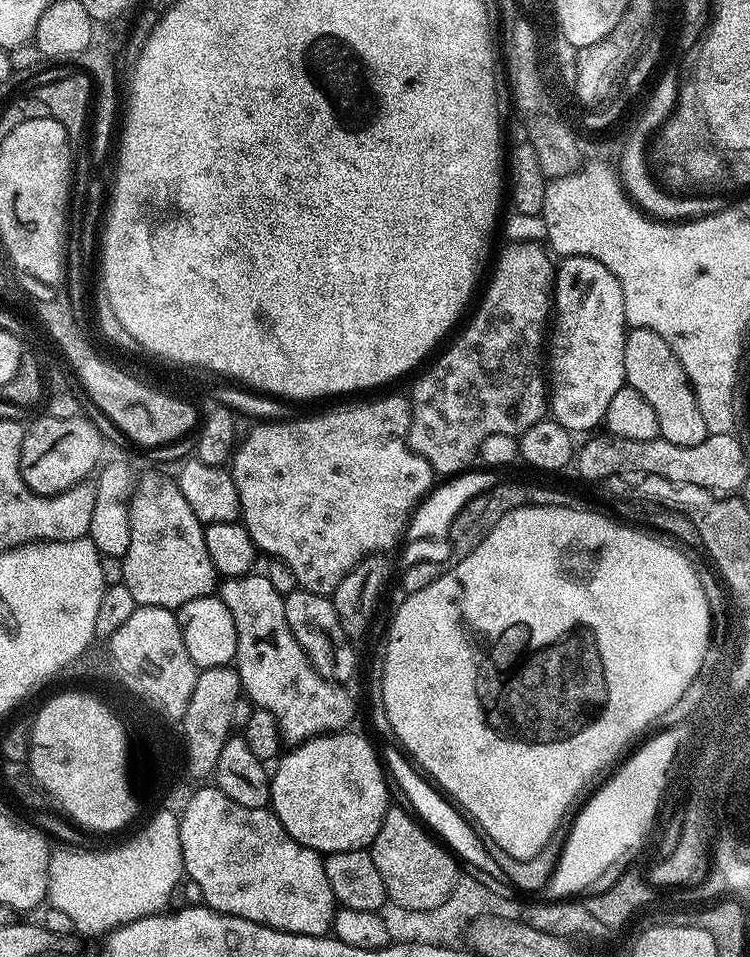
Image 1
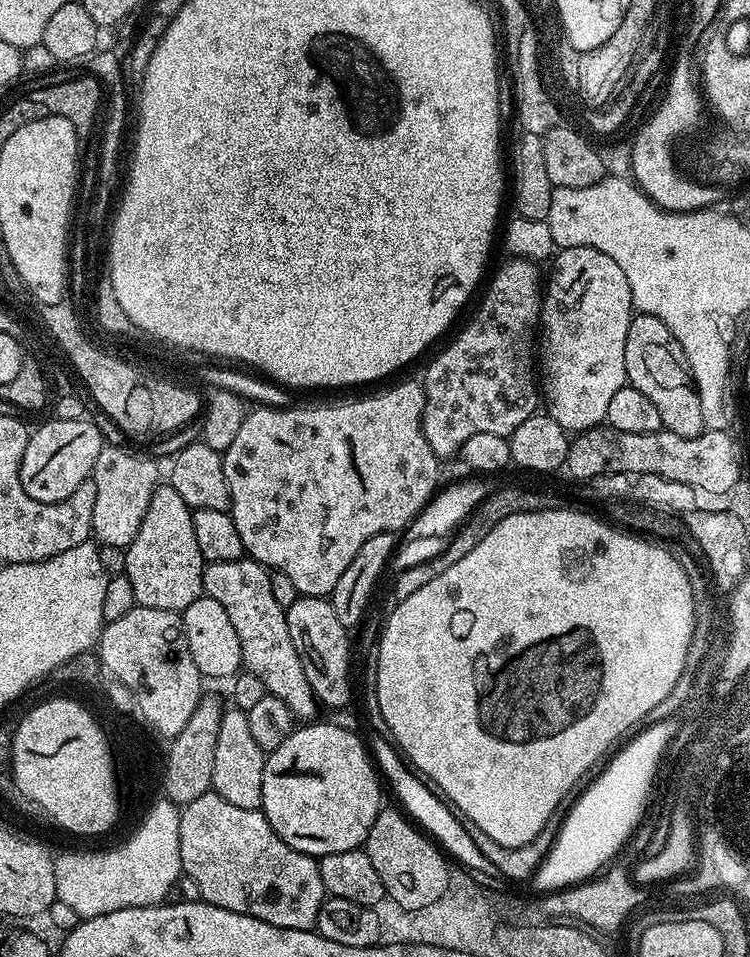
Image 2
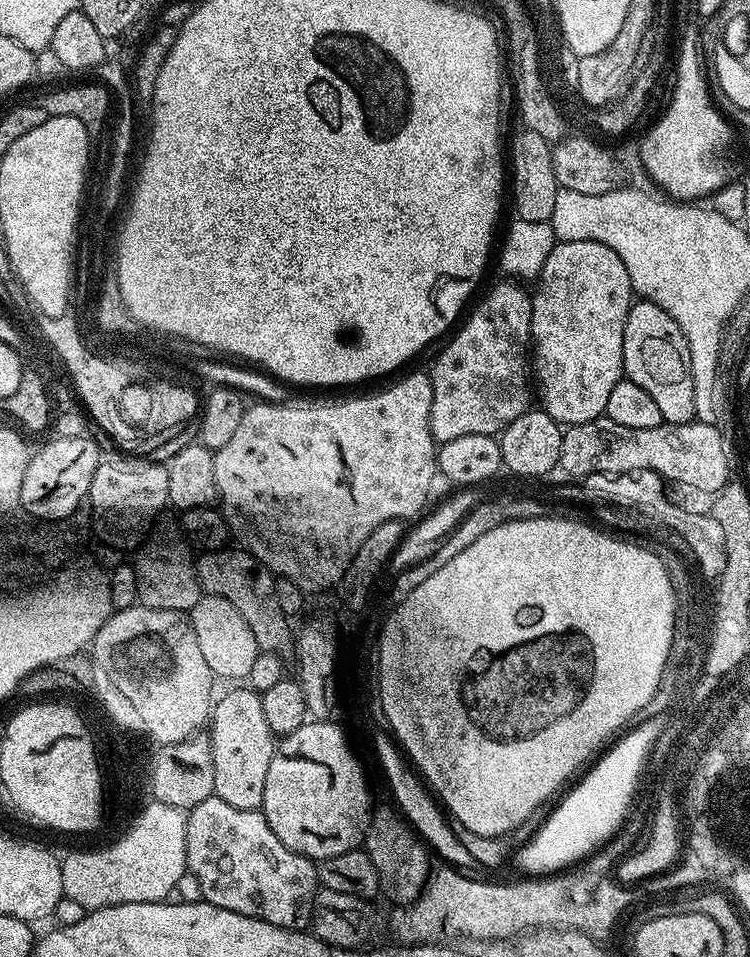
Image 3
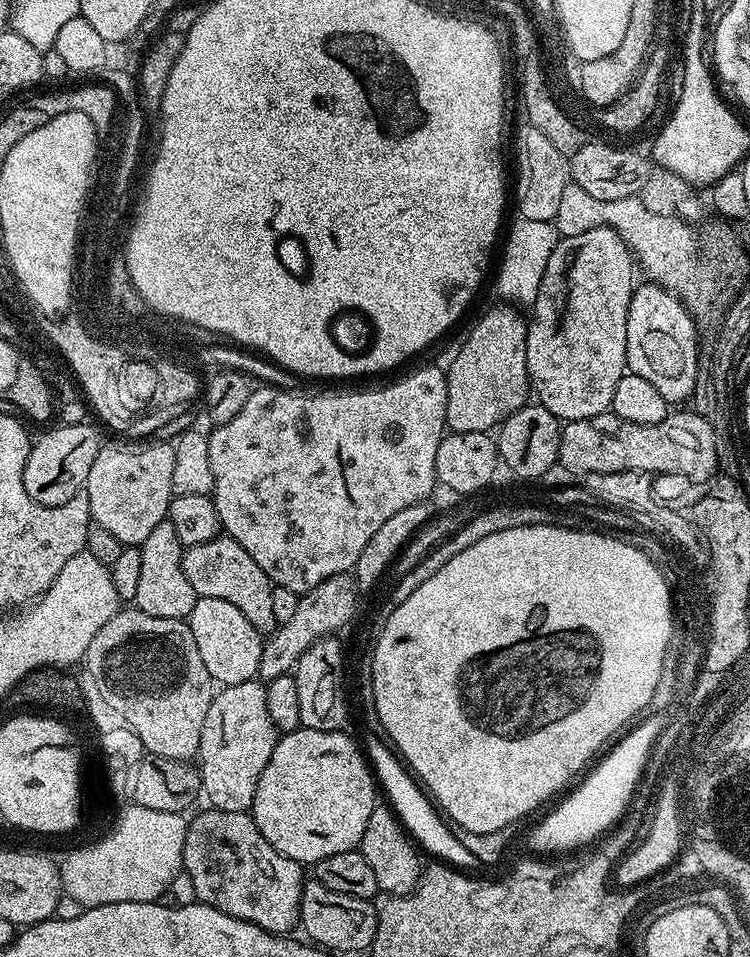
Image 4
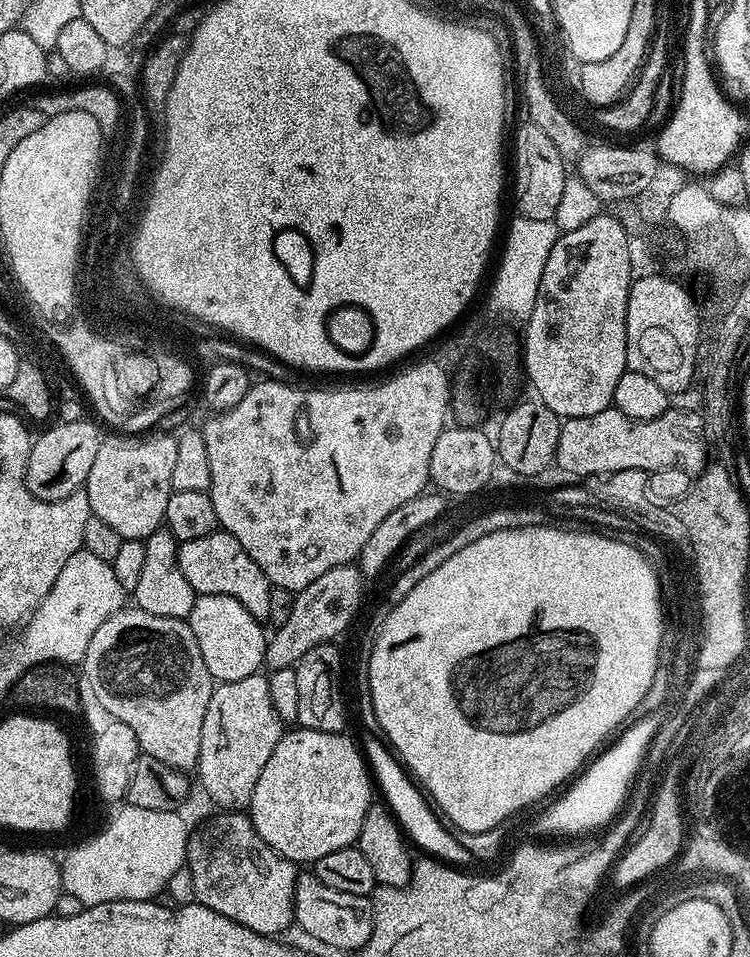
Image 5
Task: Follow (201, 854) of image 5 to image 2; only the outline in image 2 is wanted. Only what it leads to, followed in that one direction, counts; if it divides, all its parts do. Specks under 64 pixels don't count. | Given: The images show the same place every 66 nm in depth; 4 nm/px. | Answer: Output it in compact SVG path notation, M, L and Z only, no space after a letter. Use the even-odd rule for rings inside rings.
M209 790L202 794L202 798L194 798L194 802L180 808L178 846L183 875L194 880L203 903L270 922L270 926L282 926L290 930L315 929L318 910L326 899L317 857L307 856L286 846L286 842L274 834L263 811L234 806L234 802L226 802L226 798Z

